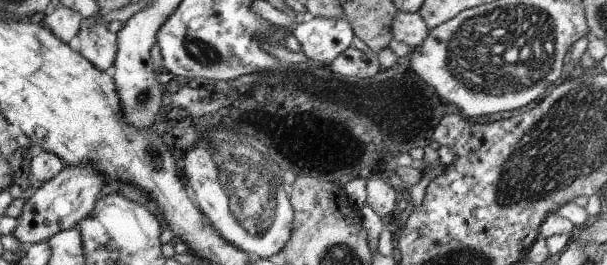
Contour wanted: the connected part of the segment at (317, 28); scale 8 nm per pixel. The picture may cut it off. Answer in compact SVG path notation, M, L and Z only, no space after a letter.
M317 17L309 22L296 24L291 30L301 44L307 58L329 65L355 38L354 30L345 17L325 19Z

